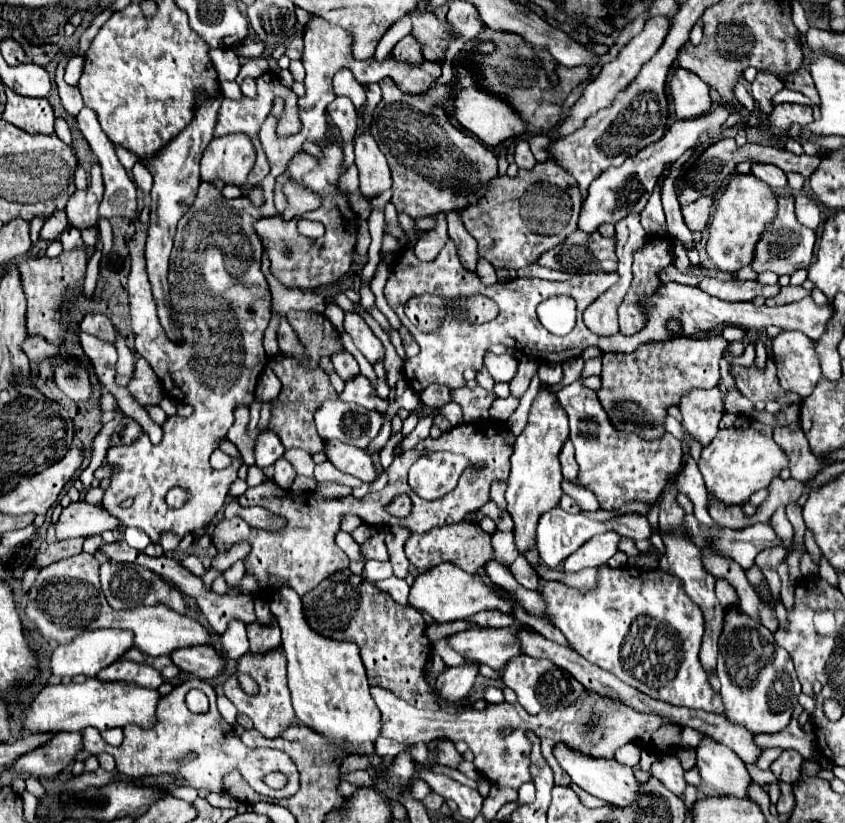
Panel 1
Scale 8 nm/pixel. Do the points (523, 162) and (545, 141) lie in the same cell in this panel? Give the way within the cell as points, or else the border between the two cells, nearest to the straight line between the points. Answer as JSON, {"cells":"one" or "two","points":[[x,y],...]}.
{"cells":"two","points":[[528,138],[530,150],[532,151],[534,158],[536,158],[537,163]]}

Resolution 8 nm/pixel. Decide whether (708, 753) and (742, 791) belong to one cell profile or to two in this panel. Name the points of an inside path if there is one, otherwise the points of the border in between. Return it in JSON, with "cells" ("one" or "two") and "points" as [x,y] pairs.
{"cells":"one","points":[[724,773]]}

